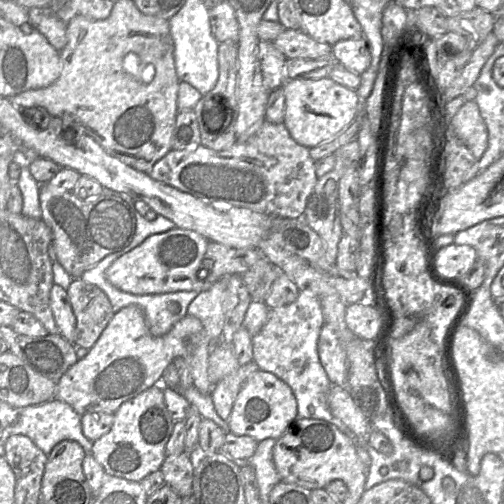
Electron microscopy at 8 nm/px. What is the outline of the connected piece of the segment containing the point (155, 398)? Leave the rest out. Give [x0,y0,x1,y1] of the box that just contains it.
[91,384,174,482]

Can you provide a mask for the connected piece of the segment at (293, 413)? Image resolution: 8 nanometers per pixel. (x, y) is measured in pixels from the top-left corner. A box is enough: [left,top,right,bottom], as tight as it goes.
[226,369,297,441]

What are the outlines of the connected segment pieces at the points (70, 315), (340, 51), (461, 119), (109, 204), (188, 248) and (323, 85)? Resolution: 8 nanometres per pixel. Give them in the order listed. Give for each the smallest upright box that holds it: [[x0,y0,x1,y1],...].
[[50,283,76,344],[332,36,371,75],[451,101,488,160],[39,184,136,279],[106,227,213,295],[282,77,360,148]]

